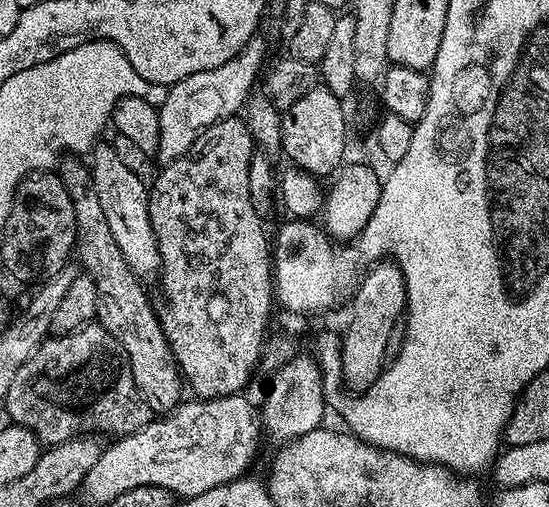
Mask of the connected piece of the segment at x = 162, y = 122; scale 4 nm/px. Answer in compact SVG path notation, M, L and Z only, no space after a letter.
M252 37L243 51L234 55L234 59L222 63L222 67L198 71L198 75L186 75L186 79L167 86L165 93L168 94L165 95L164 102L159 102L158 105L160 146L156 157L162 159L161 162L177 161L178 158L185 157L191 153L194 139L198 139L204 129L209 129L215 121L237 116L247 106L248 98L253 92L252 84L255 83L256 76L258 81L266 65L264 52L267 51L268 45L262 37Z

